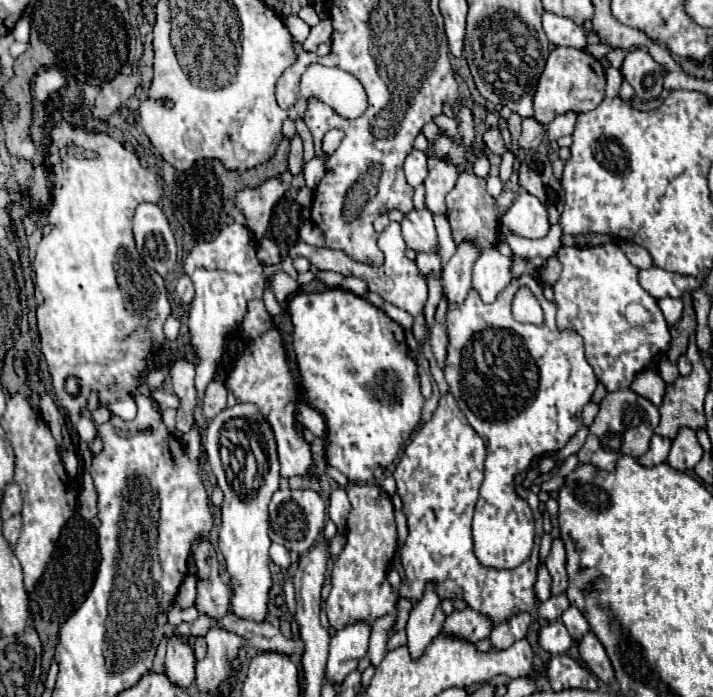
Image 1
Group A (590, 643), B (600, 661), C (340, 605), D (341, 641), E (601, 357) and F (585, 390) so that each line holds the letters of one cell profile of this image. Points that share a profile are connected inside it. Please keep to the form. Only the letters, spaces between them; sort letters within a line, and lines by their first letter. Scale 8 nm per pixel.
A B
C
D
E
F

